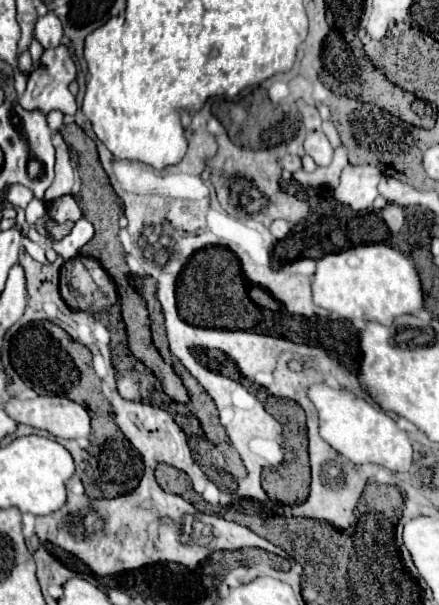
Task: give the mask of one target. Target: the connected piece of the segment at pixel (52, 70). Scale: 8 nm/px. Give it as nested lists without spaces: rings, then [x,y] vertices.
[[[64,45],[52,49],[52,53],[44,53],[42,55],[46,69],[34,71],[28,79],[28,87],[24,91],[24,95],[20,97],[20,103],[24,109],[42,109],[44,113],[50,113],[52,109],[60,109],[64,115],[74,115],[76,113],[76,99],[74,95],[68,91],[70,81],[76,79],[76,67],[74,61],[68,53],[68,49]]]

